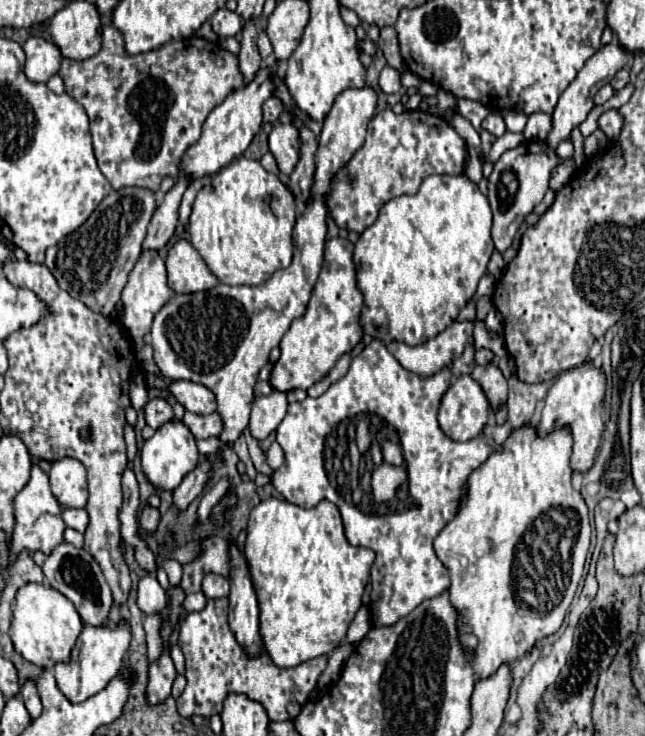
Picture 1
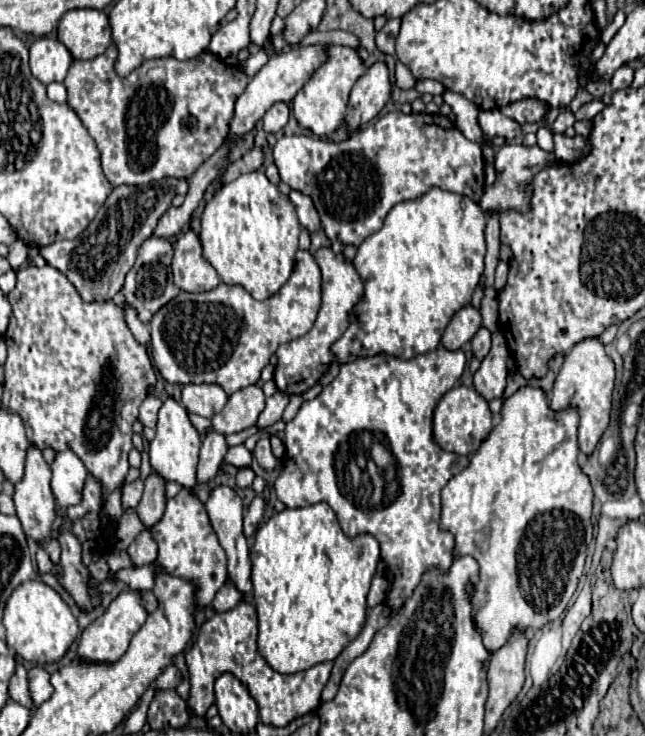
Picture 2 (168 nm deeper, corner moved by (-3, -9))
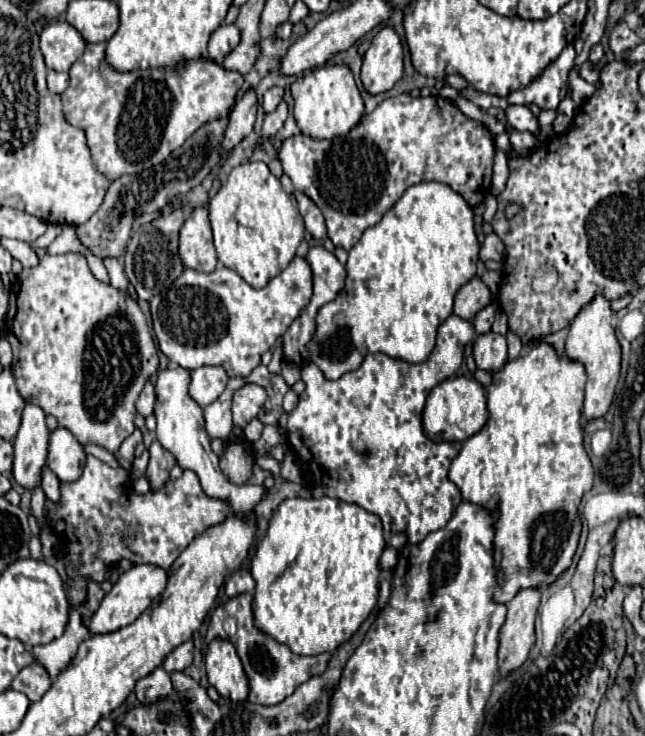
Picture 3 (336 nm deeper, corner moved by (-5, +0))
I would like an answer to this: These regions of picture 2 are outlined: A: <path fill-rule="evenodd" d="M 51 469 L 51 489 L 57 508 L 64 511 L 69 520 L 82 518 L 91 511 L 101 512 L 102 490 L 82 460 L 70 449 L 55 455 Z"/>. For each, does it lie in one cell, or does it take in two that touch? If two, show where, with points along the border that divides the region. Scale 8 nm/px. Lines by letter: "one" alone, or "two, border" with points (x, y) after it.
A: two, border (89, 474), (82, 485), (81, 499), (76, 504), (68, 506), (63, 510)

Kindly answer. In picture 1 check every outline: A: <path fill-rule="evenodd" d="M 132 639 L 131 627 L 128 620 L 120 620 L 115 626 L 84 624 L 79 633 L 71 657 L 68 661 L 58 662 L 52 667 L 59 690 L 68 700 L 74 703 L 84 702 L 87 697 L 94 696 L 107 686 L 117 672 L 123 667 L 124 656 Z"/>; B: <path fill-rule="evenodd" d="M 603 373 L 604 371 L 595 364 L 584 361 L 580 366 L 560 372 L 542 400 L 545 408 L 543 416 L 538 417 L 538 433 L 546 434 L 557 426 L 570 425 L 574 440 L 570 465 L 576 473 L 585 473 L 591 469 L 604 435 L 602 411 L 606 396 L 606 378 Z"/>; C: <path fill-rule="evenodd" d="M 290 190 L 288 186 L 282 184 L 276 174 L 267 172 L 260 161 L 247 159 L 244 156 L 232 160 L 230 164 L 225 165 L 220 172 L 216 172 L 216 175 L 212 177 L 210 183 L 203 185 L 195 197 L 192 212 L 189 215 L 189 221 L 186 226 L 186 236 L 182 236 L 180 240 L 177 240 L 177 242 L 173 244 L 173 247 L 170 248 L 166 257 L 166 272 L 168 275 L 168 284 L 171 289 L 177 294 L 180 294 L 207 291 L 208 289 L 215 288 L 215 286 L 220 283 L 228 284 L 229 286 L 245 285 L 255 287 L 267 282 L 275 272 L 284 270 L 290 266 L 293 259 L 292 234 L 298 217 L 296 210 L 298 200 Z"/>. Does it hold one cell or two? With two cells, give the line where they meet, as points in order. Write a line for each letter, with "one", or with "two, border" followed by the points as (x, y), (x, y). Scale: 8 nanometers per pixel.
A: one
B: one
C: two, border (186, 235), (208, 269), (220, 282)

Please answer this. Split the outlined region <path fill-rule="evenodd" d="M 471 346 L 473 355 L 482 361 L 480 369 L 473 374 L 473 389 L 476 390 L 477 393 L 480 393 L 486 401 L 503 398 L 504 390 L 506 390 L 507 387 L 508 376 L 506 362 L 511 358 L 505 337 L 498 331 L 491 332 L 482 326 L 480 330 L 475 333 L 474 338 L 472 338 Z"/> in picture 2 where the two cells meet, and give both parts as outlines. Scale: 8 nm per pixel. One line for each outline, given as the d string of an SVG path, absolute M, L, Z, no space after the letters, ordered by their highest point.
M482 326L480 330L475 333L474 338L472 338L471 346L473 355L480 361L483 361L491 349L491 331L488 331L488 329Z
M491 332L491 349L480 369L474 373L473 389L486 401L501 399L507 387L507 361L511 358L506 339L500 332Z

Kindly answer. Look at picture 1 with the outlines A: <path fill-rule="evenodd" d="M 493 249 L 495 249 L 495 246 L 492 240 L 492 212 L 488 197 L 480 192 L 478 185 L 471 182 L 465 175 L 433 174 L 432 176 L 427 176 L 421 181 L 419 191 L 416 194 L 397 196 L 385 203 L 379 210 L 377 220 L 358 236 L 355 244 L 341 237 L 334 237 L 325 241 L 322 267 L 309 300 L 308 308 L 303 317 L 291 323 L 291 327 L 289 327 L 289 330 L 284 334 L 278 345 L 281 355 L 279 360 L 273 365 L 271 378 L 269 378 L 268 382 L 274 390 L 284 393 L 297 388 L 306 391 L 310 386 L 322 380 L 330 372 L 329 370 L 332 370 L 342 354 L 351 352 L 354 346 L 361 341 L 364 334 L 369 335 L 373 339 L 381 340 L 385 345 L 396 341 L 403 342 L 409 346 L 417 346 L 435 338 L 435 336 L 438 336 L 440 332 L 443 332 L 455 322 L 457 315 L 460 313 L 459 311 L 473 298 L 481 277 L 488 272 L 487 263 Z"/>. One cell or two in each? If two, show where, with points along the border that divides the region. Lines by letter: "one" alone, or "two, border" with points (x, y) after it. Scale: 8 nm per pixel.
A: two, border (354, 244), (352, 260), (357, 287), (363, 299), (358, 324), (364, 333)

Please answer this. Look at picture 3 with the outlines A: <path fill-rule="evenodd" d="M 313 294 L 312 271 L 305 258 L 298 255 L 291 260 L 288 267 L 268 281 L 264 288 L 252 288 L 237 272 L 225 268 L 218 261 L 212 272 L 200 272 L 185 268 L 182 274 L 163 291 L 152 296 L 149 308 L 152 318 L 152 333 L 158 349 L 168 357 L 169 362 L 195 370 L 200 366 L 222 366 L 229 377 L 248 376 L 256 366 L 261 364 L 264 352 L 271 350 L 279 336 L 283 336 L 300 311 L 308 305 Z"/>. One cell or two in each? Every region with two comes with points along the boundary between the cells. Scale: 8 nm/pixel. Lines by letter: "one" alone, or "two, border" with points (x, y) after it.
A: one

